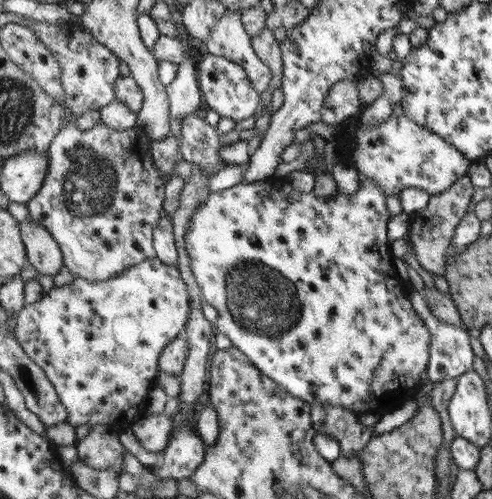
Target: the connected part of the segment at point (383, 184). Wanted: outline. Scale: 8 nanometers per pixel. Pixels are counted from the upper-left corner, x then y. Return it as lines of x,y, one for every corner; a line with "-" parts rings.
361,105
358,114
342,123
350,128
335,141
342,155
340,162
356,169
359,175
372,179
384,191
385,197
396,195
400,198
400,192
408,187
424,189
430,195
442,193
467,175
472,161
442,136
414,123
405,115
392,114
380,124
362,128
358,126
358,116
364,114
365,109

